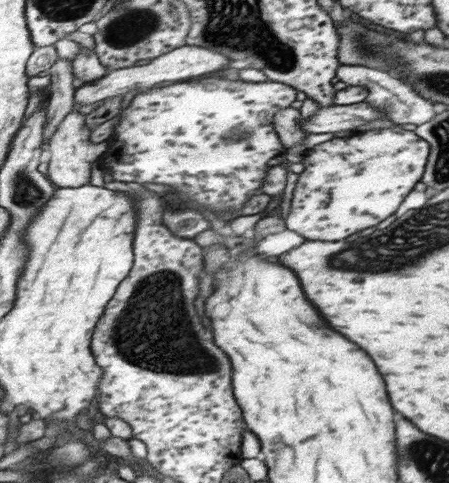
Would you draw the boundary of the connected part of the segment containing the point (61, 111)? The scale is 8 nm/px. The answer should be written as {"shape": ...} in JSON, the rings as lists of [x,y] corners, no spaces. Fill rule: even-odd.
{"shape":[[[60,59],[57,60],[53,68],[47,71],[51,75],[51,84],[49,85],[49,97],[46,101],[48,113],[47,124],[44,128],[45,149],[48,148],[59,125],[75,108],[76,89],[73,82],[76,78],[73,72],[72,62]]]}

